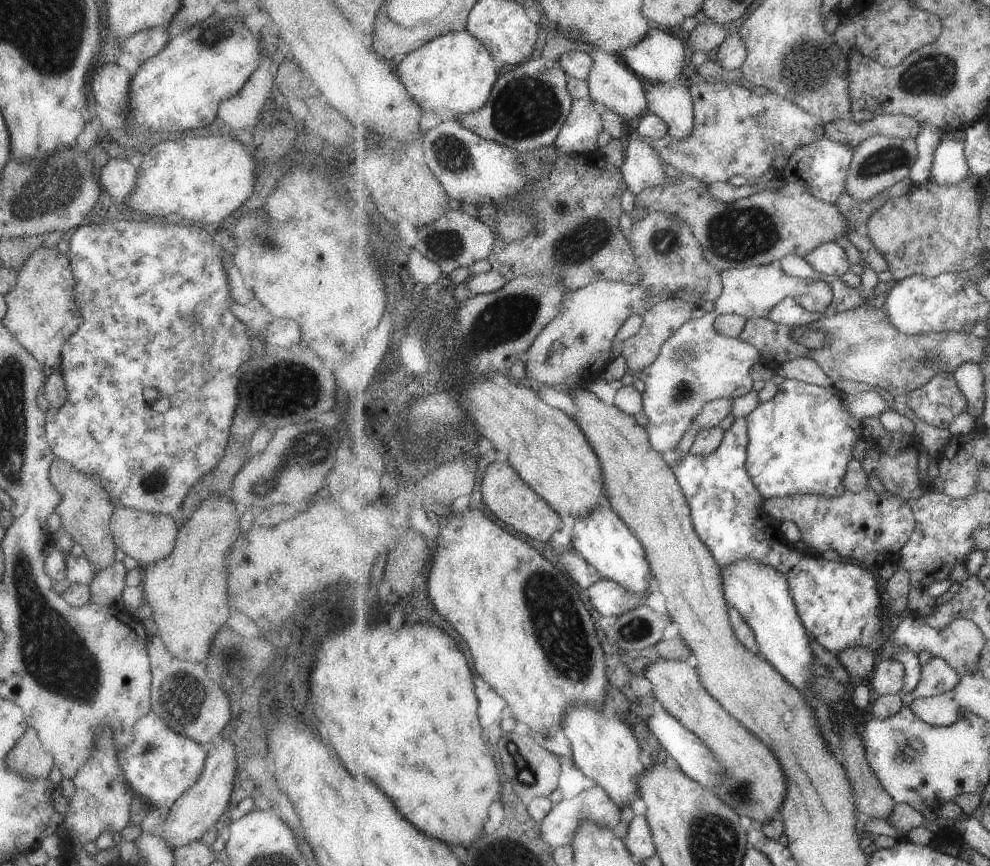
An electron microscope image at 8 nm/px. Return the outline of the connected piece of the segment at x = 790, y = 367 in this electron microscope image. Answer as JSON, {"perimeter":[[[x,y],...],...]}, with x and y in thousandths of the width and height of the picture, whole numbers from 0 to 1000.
{"perimeter":[[[802,413],[792,418],[784,426],[785,432],[792,438],[805,438],[833,448],[839,448],[842,443],[842,440],[835,434],[830,423],[822,413]]]}

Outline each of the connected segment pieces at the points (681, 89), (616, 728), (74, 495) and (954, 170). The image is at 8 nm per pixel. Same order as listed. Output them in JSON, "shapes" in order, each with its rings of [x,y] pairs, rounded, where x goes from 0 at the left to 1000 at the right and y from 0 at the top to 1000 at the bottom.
{"shapes":[[[[648,91],[654,115],[657,118],[656,128],[665,130],[672,141],[676,144],[676,155],[690,164],[700,155],[700,145],[702,145],[702,126],[698,105],[690,95],[678,95],[678,97],[660,97],[656,92]]],[[[579,815],[577,820],[573,820],[569,838],[584,891],[598,900],[601,905],[609,908],[625,931],[635,931],[639,919],[645,916],[643,898],[649,896],[653,889],[647,880],[649,863],[639,843],[625,831],[621,823],[599,815]]],[[[56,527],[48,543],[48,553],[61,570],[61,581],[56,584],[55,591],[60,596],[64,612],[72,619],[74,626],[83,632],[84,642],[90,648],[96,663],[100,657],[112,654],[116,649],[114,642],[117,630],[114,628],[110,610],[110,598],[115,584],[109,568],[95,555],[94,550],[84,547],[69,532]]],[[[974,151],[954,154],[946,169],[939,208],[946,210],[948,215],[961,215],[969,212],[969,208],[977,206],[980,200]]]]}

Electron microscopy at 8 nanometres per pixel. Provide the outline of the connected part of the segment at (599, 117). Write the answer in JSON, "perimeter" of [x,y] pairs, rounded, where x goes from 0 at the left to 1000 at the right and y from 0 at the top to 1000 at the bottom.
{"perimeter":[[[580,114],[577,132],[562,162],[565,179],[604,177],[603,159],[610,150],[609,130],[597,114]]]}

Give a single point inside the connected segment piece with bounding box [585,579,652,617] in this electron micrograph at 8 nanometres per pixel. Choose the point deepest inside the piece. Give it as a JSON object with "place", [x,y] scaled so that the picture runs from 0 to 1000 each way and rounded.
{"place":[616,691]}

